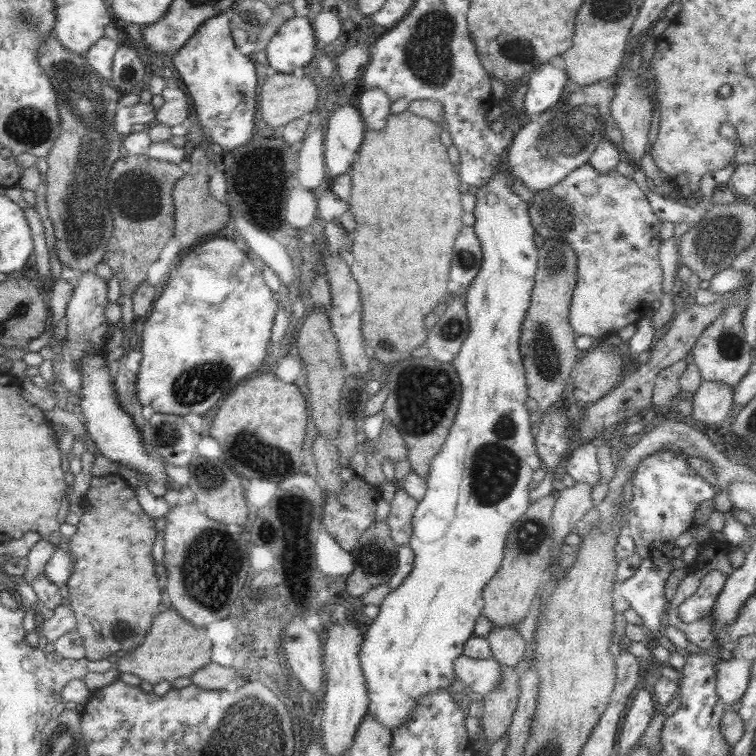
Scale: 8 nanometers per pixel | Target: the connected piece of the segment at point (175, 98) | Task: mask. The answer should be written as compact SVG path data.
M168 85L162 90L161 96L164 104L156 112L156 123L170 127L185 124L190 116L186 94L178 86Z

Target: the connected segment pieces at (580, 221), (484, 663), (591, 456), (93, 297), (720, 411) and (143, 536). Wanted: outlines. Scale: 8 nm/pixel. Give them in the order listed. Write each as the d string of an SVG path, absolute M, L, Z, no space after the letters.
M583 164L556 186L538 194L534 192L528 213L532 228L538 236L544 239L564 239L576 253L577 284L569 309L569 324L576 336L588 336L594 340L618 334L620 329L637 324L652 303L661 299L663 282L659 254L660 226L663 221L652 211L647 196L632 177L622 176L616 170L600 176L600 172L596 172L592 164Z
M463 654L454 660L454 672L466 686L473 690L474 697L476 698L481 698L488 694L502 680L502 665L493 657L489 659L476 659Z
M590 441L578 443L566 460L566 474L575 482L584 482L592 487L600 482L597 448L590 444Z
M86 271L78 280L78 285L73 288L73 294L67 305L66 320L68 329L66 344L69 347L70 355L75 368L79 372L79 362L85 356L88 349L104 349L106 344L106 331L109 323L105 316L105 307L108 300L108 281L97 276L95 271Z
M702 380L692 399L692 416L710 428L721 428L722 422L736 411L733 391L728 384Z
M93 476L91 487L80 505L84 509L84 514L77 524L76 534L68 538L68 546L72 553L76 554L76 564L66 583L69 589L68 600L76 617L75 629L84 644L85 658L91 661L112 659L114 652L139 647L151 629L150 624L154 616L160 614L162 590L158 586L152 560L152 546L157 534L156 522L142 510L134 488L128 484L120 486L120 483L113 482L110 477Z

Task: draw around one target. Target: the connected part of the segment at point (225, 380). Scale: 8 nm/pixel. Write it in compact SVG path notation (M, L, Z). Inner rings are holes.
M214 238L214 240L208 240L205 242L199 242L198 244L187 250L177 260L173 266L174 274L170 274L165 283L164 290L160 294L160 298L154 302L153 314L150 314L149 319L144 324L143 331L139 335L140 344L139 350L144 355L140 364L139 374L136 378L136 400L140 401L142 406L152 406L154 412L166 415L178 415L186 416L186 414L206 414L212 404L216 404L218 400L222 400L226 394L232 392L232 388L236 388L236 384L240 380L244 380L248 374L256 372L264 358L266 358L266 346L270 342L270 330L272 330L272 322L274 322L274 316L276 316L276 310L278 310L278 304L270 292L270 288L264 284L262 280L262 274L254 268L254 264L250 262L250 258L238 250L238 245L234 240L228 240L228 238Z

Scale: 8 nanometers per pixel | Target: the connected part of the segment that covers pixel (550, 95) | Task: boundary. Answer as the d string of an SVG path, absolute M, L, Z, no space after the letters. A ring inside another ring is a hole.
M549 62L534 68L528 75L528 92L524 104L528 114L535 117L561 100L569 78L564 69L556 68Z

